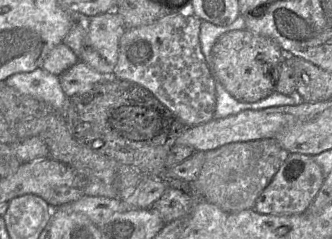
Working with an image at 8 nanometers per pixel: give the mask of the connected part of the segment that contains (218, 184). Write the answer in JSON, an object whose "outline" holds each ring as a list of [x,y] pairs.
{"outline":[[[275,138],[256,141],[235,142],[205,152],[206,160],[194,190],[208,203],[227,212],[254,209],[255,202],[271,182],[289,152],[282,148]]]}

